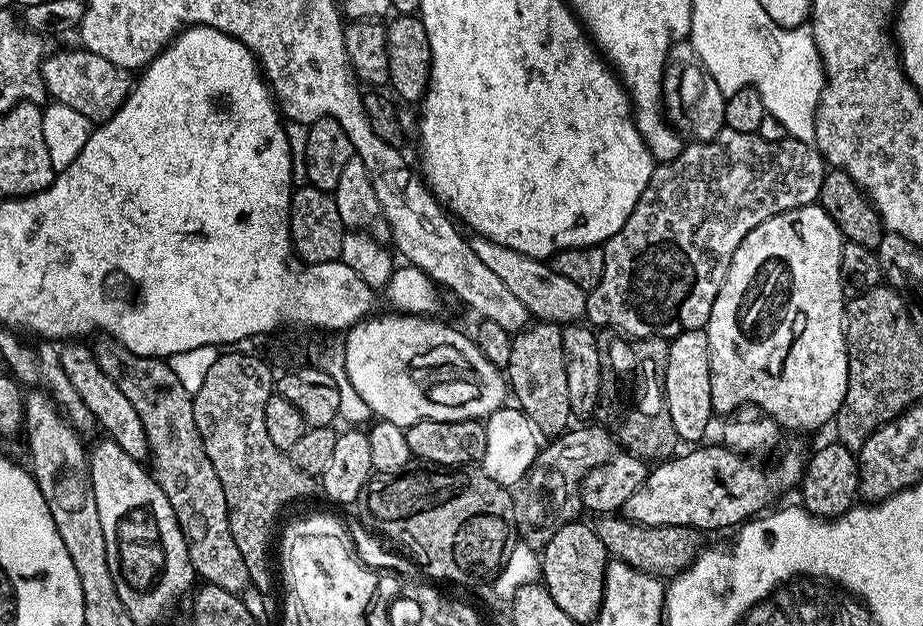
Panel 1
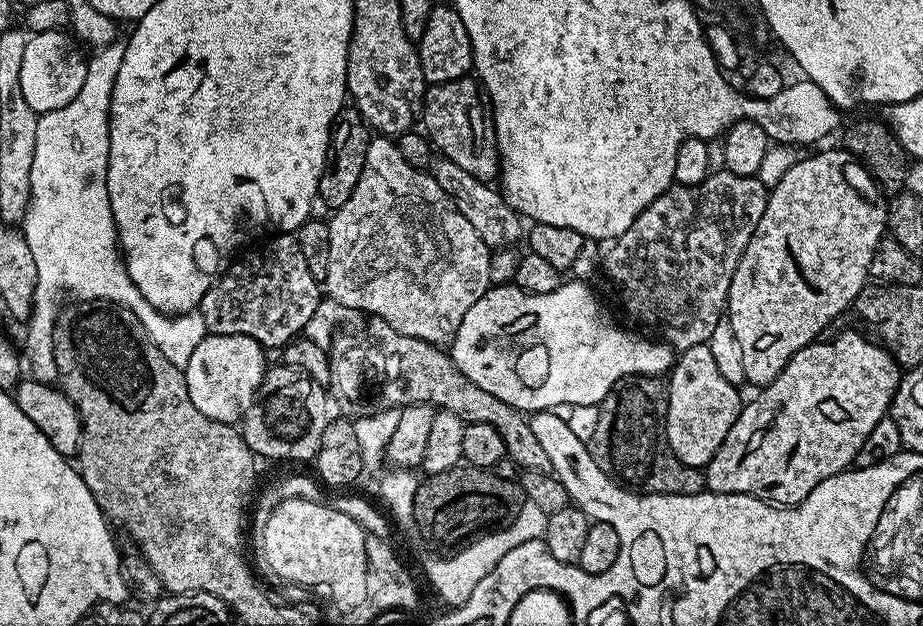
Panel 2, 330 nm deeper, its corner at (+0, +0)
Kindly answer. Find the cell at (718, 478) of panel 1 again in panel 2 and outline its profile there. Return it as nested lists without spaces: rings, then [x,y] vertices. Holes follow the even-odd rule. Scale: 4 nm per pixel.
[[[863,331],[860,332],[844,332],[841,336],[834,337],[832,344],[813,342],[802,350],[798,350],[798,354],[794,354],[794,358],[790,358],[790,362],[780,371],[778,378],[774,378],[768,384],[763,385],[757,391],[760,393],[749,404],[747,401],[741,407],[734,426],[730,426],[730,434],[726,434],[722,446],[718,446],[714,458],[708,463],[707,468],[703,469],[707,491],[756,496],[760,500],[766,500],[769,504],[777,506],[801,504],[810,494],[810,490],[814,490],[814,486],[826,482],[826,478],[836,476],[839,472],[845,471],[855,461],[858,450],[862,450],[862,442],[866,442],[867,436],[870,435],[870,430],[874,430],[874,425],[881,418],[889,415],[892,395],[896,392],[896,387],[900,385],[900,377],[902,375],[900,365],[893,360],[891,354],[885,348],[880,347],[879,344],[869,339]]]

